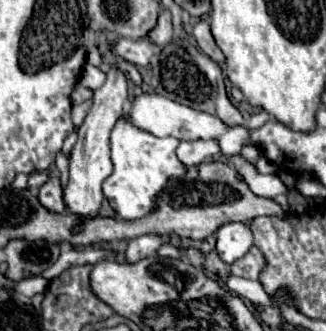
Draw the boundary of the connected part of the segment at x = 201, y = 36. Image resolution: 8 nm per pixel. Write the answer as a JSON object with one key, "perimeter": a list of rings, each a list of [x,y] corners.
{"perimeter":[[[200,21],[200,23],[194,27],[194,39],[196,39],[196,43],[198,43],[198,47],[202,49],[204,55],[208,55],[208,57],[210,57],[212,61],[216,61],[218,65],[224,63],[224,55],[222,55],[222,51],[218,49],[218,45],[216,45],[212,33],[210,33],[208,21]]]}

